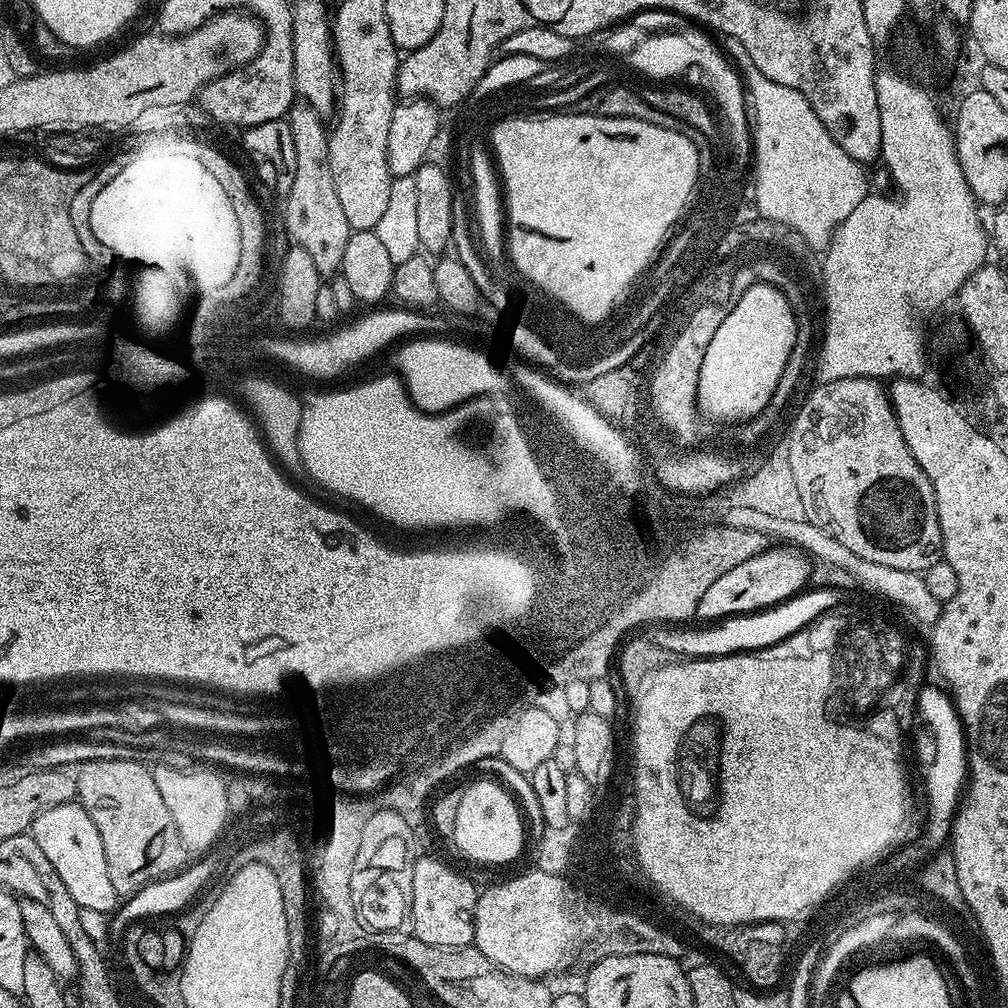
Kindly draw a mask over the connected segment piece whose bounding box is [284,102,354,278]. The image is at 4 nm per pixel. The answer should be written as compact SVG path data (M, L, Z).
M303 102L294 103L286 119L294 134L294 155L298 158L298 166L294 170L294 182L286 193L284 228L292 239L291 243L304 248L314 258L319 275L332 278L340 272L342 254L346 254L346 242L354 229L346 222L346 213L338 203L338 190L334 190L334 178L330 174L329 129L320 113Z

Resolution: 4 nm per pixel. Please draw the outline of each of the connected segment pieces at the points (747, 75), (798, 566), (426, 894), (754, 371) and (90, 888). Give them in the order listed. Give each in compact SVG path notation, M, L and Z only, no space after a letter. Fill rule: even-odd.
M723 37L722 48L746 85L750 116L752 114L756 119L755 211L776 224L789 224L805 245L814 242L823 249L832 243L836 228L850 218L854 206L869 195L868 180L864 177L865 165L846 154L798 90L790 90L790 86L782 86L766 78L766 74L754 66L738 38Z
M769 546L754 558L746 558L746 562L722 574L706 589L706 594L702 594L696 616L704 622L717 622L733 614L756 613L771 608L799 593L809 583L809 557L792 546L776 547L780 548Z
M421 855L414 866L411 935L439 948L469 947L474 942L475 888L460 872L432 856Z
M757 283L738 301L736 312L728 316L728 324L716 332L712 348L708 348L705 359L705 377L698 382L697 403L703 413L708 412L711 419L719 416L738 418L750 416L756 408L765 408L771 402L773 391L779 386L784 374L787 358L796 338L796 318L792 312L791 302L775 284Z
M80 803L59 804L39 812L30 833L42 846L43 853L50 858L71 897L85 913L111 913L117 907L118 897L110 883L110 870L106 870L106 850L102 850L98 826L94 826L90 814Z

